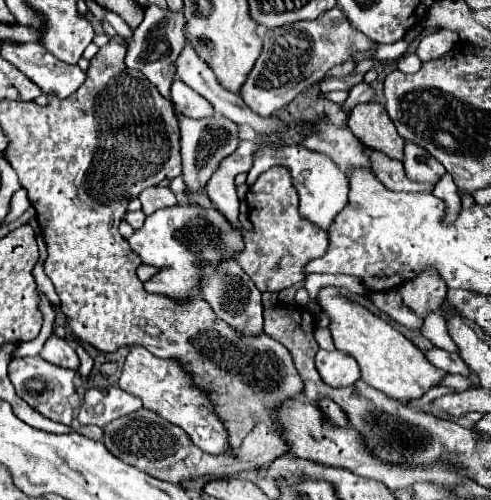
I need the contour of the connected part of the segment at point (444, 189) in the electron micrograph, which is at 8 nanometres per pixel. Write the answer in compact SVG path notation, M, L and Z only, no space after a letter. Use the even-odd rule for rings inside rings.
M446 174L446 176L434 186L432 194L434 194L436 198L440 198L440 200L448 206L448 210L444 212L444 224L454 222L454 220L456 220L456 214L460 212L462 206L460 206L460 196L458 196L458 192L456 192L456 184L452 182L452 176Z

